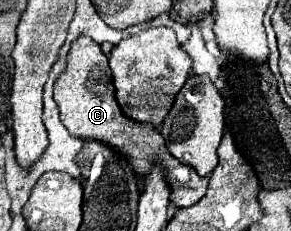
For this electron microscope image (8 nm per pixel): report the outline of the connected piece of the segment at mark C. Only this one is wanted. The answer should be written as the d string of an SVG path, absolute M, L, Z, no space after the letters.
M77 38L73 42L73 46L69 50L67 68L55 84L53 98L57 100L63 126L73 136L79 136L81 140L99 140L99 142L119 150L129 160L137 178L145 178L153 166L161 166L165 170L165 180L171 190L171 202L177 208L191 206L205 196L207 176L201 178L197 172L191 170L189 180L175 180L171 176L171 170L175 166L181 166L181 162L169 154L159 130L153 124L141 124L123 114L123 110L115 98L115 86L113 86L113 78L111 78L109 60L97 42L93 42L89 38Z

